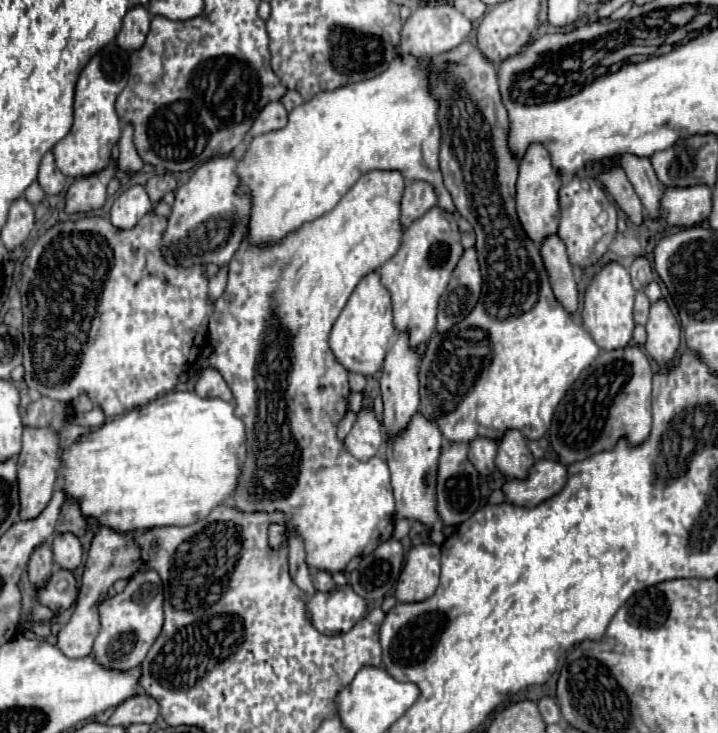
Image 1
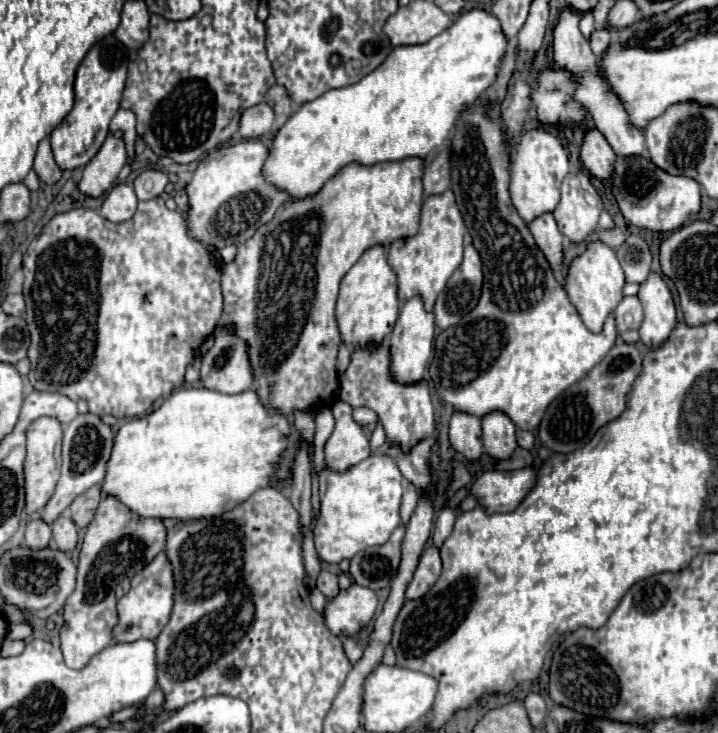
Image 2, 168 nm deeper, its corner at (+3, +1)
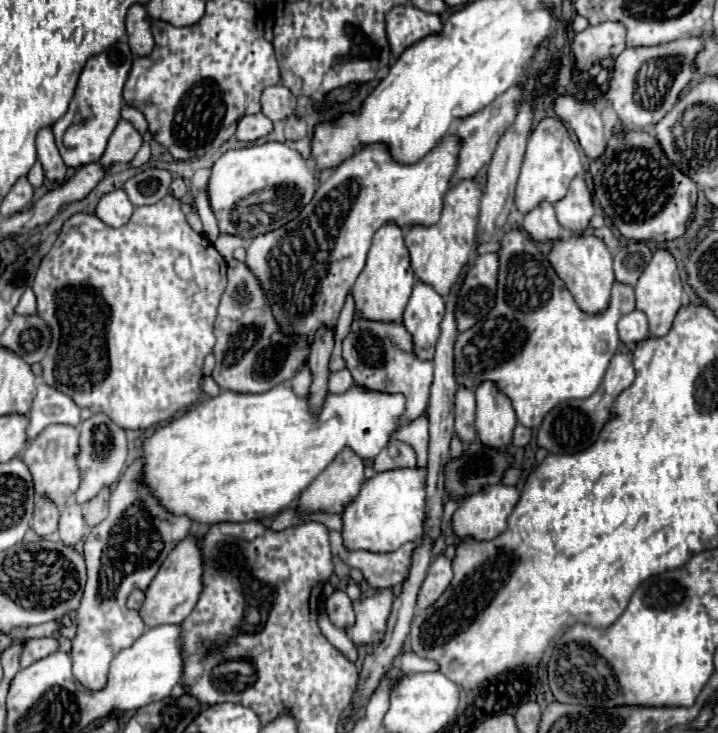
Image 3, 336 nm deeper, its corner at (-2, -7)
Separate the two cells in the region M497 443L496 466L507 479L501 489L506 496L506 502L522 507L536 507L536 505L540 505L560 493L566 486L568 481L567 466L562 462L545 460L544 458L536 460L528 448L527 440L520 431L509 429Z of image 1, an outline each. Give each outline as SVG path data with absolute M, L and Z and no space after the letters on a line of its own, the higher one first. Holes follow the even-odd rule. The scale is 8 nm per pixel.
M509 429L497 443L496 466L501 474L507 480L527 479L536 459L522 433Z
M536 460L533 467L530 468L527 479L507 480L501 491L505 494L506 502L522 507L536 507L550 497L554 497L564 489L568 481L568 468L562 462L545 460Z

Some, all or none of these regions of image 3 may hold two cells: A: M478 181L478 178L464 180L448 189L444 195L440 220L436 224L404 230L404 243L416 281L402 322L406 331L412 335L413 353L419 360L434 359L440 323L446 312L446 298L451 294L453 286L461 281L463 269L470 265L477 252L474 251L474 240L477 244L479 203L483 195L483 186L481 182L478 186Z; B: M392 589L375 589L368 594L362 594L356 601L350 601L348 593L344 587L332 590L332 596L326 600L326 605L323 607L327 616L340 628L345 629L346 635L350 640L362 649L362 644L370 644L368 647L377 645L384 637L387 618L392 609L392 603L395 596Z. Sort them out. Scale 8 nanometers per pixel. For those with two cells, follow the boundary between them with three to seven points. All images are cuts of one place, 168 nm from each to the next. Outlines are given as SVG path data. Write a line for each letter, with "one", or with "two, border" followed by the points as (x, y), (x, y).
A: two, border (416, 280), (428, 283), (445, 298)
B: two, border (353, 601), (354, 620), (345, 629)

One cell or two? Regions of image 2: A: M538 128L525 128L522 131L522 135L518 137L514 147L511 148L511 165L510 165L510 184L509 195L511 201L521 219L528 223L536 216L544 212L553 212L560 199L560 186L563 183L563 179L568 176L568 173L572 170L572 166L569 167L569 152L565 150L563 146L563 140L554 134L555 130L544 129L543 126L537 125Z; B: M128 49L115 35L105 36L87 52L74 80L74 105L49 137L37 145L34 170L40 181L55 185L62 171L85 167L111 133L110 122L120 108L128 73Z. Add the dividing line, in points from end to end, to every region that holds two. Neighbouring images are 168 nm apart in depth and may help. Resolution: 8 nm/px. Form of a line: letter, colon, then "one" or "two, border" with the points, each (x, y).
A: one
B: two, border (48, 137), (54, 161), (62, 170)

